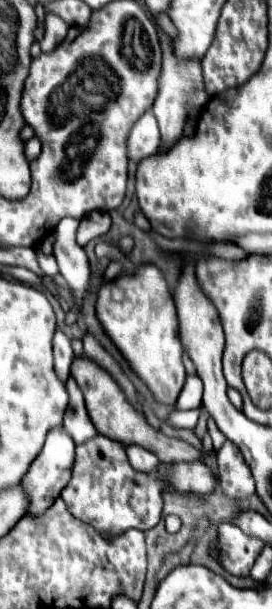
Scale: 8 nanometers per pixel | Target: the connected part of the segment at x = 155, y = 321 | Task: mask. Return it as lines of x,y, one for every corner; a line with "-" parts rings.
141,265
135,275
117,277
101,287
95,313
107,337
121,351
137,377
149,387
155,401
173,405
187,375
181,361
177,311
163,275
153,265

